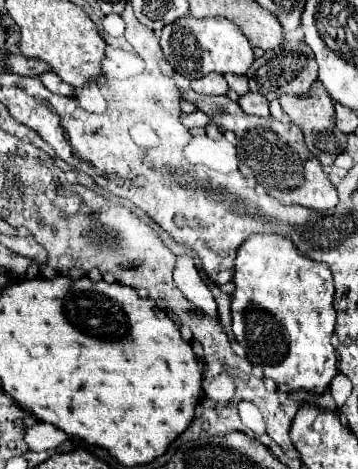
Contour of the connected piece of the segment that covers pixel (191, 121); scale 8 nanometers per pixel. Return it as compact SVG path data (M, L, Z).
M200 111L190 114L183 113L180 119L188 129L192 129L192 127L204 127L204 125L210 123L210 117L206 117L206 115L200 113Z

